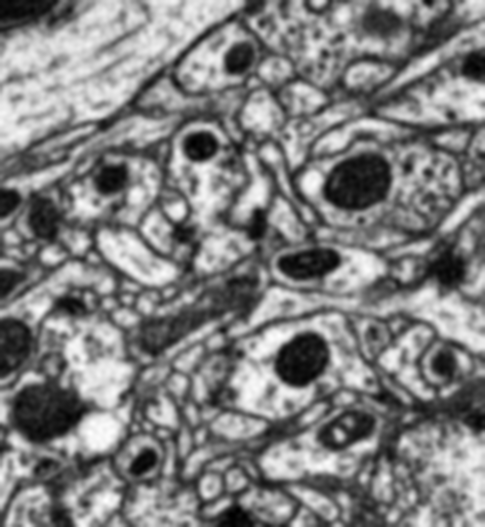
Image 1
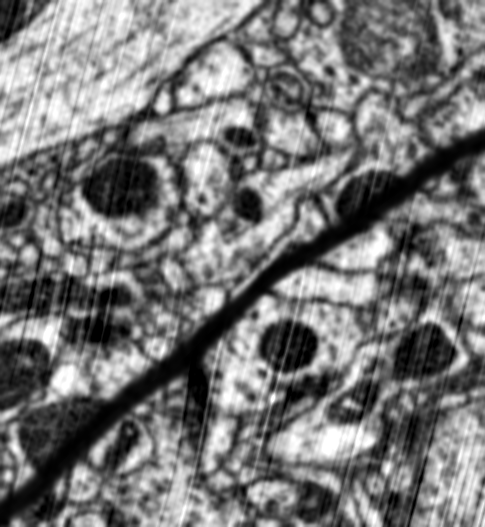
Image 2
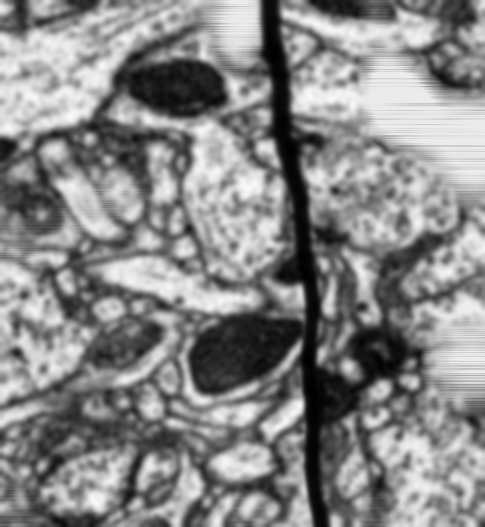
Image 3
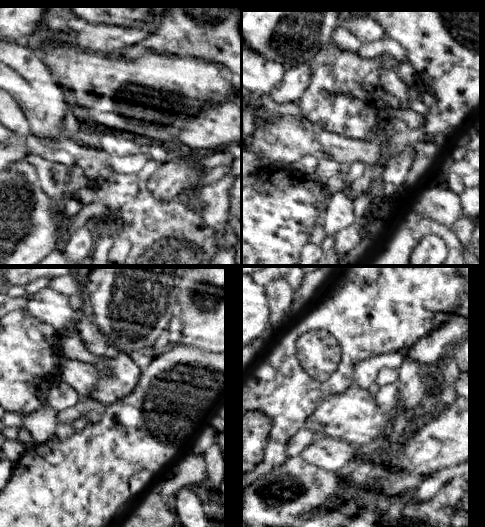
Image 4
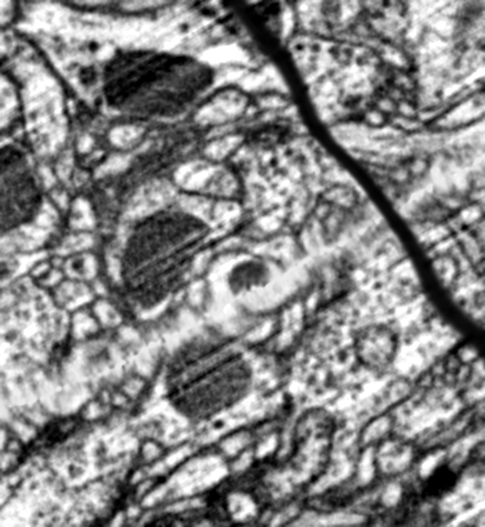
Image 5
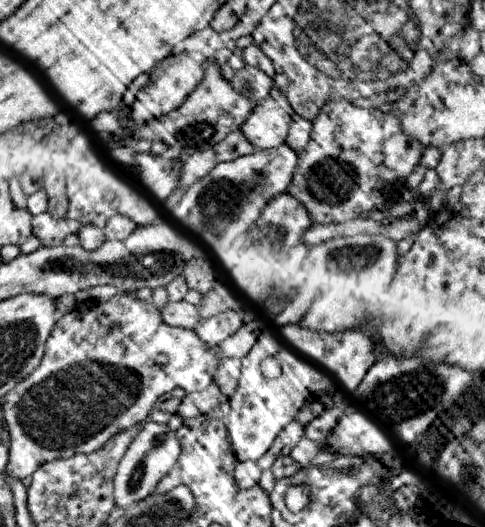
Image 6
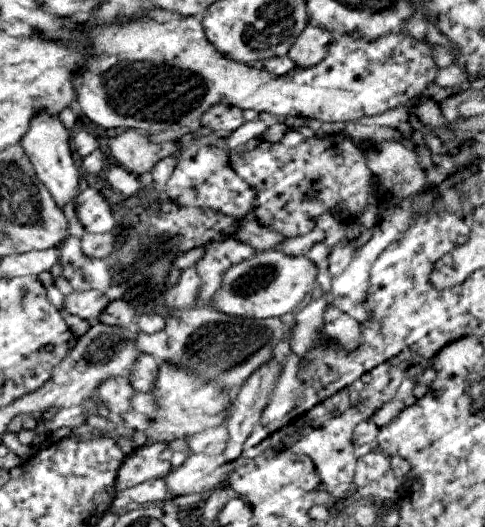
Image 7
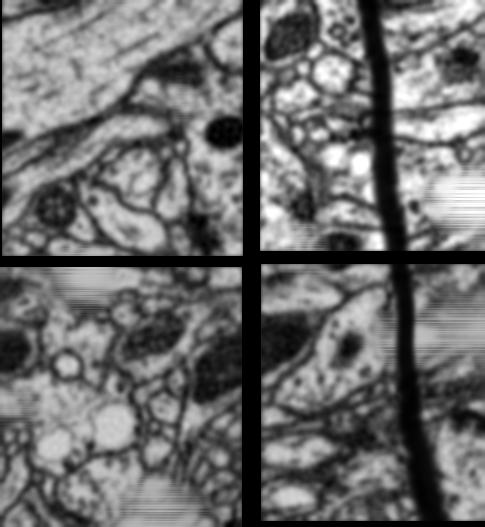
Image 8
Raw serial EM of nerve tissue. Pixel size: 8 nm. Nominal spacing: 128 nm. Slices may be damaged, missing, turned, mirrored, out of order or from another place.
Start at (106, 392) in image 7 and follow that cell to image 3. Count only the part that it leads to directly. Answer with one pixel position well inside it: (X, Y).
(150, 404)

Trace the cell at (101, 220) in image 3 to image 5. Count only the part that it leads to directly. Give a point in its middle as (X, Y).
(47, 129)

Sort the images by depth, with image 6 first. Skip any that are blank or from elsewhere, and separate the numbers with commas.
6, 2, 1, 8, 3, 7, 5, 4

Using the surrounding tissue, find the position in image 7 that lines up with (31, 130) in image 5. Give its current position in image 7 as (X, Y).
(30, 132)

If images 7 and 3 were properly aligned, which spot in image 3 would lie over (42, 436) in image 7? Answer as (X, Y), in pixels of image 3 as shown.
(51, 435)

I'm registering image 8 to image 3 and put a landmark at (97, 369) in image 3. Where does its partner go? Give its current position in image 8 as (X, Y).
(101, 371)

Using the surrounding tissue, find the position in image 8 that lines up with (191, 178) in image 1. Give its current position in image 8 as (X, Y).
(214, 166)

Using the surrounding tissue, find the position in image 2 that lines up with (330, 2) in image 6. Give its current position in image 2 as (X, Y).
(361, 7)

